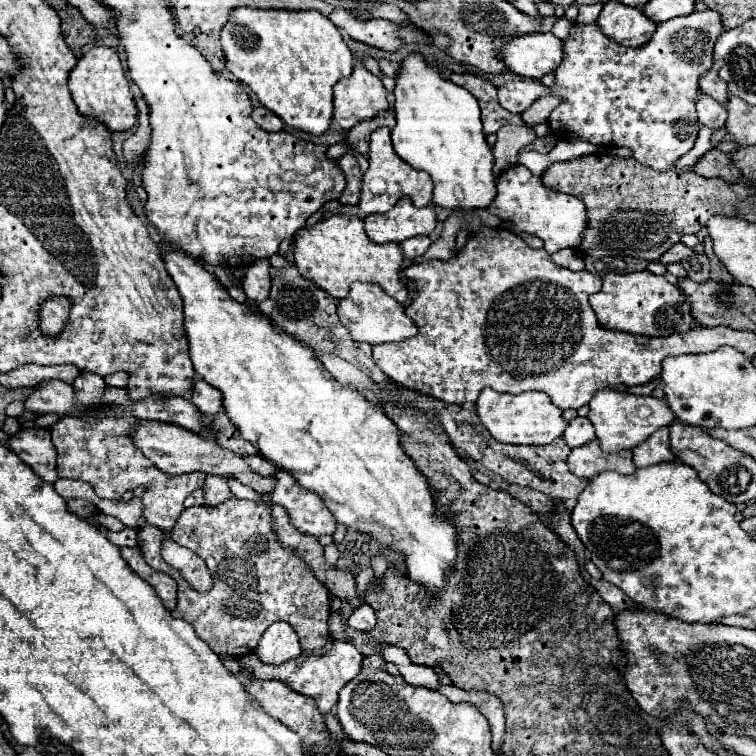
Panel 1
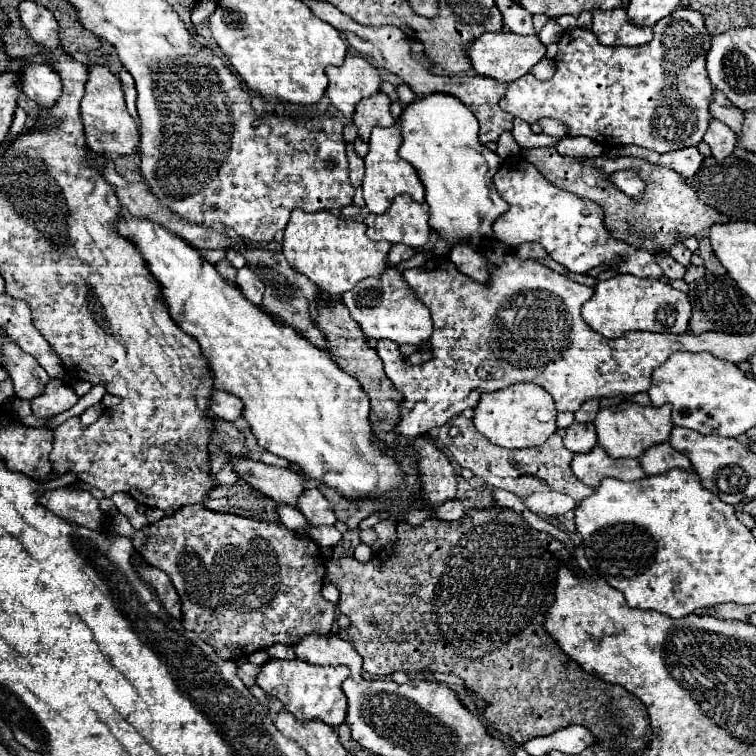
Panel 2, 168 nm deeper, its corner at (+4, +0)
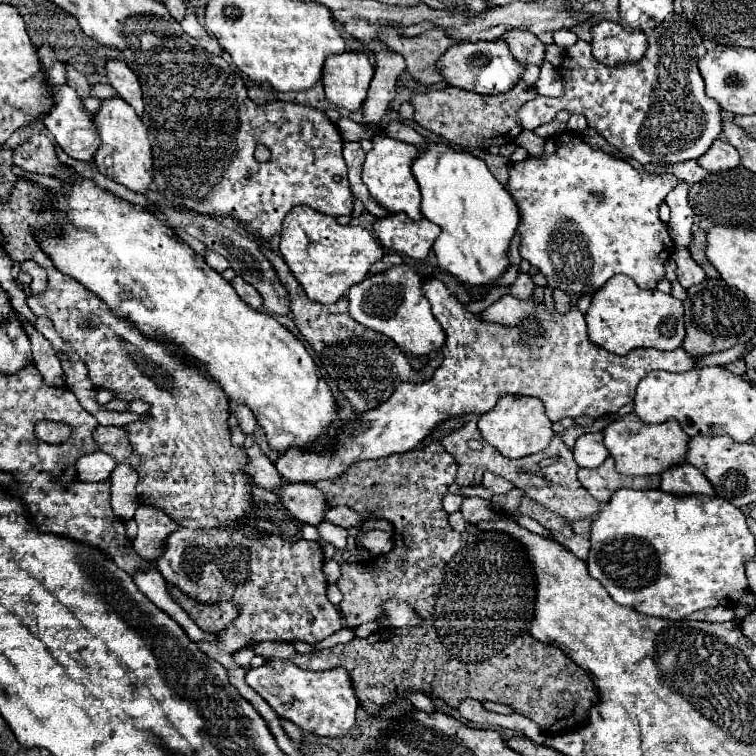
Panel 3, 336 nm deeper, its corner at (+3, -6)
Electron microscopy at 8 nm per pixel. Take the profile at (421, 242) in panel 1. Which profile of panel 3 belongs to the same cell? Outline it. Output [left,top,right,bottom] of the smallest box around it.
[371,253,403,273]

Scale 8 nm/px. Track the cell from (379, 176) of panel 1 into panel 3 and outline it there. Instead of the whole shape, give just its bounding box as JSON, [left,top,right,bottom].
[363,135,421,221]

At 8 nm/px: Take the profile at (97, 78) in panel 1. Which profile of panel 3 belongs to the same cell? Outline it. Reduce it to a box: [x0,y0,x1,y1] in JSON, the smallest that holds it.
[93,97,153,191]

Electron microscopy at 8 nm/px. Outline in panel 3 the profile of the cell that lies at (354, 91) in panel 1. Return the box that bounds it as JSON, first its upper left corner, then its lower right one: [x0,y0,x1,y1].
[323,53,373,111]

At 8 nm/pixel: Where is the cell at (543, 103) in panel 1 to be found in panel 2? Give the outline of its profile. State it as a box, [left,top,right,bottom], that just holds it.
[512,119,561,149]

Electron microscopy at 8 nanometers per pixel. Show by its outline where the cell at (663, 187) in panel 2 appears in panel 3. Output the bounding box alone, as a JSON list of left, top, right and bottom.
[515,131,543,157]

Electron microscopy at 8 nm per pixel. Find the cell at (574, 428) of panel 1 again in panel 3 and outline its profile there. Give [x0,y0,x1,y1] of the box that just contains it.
[573,433,609,467]

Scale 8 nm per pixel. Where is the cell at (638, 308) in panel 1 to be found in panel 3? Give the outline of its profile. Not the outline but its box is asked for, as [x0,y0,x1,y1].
[585,275,687,355]

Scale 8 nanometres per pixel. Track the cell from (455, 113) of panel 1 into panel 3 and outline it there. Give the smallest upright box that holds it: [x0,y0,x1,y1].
[413,139,519,287]

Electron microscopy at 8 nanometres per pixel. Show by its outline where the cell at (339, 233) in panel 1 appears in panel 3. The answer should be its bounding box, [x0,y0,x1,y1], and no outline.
[279,207,385,305]

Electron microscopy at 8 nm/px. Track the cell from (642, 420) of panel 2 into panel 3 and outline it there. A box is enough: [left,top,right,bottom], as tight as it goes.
[605,413,689,475]

